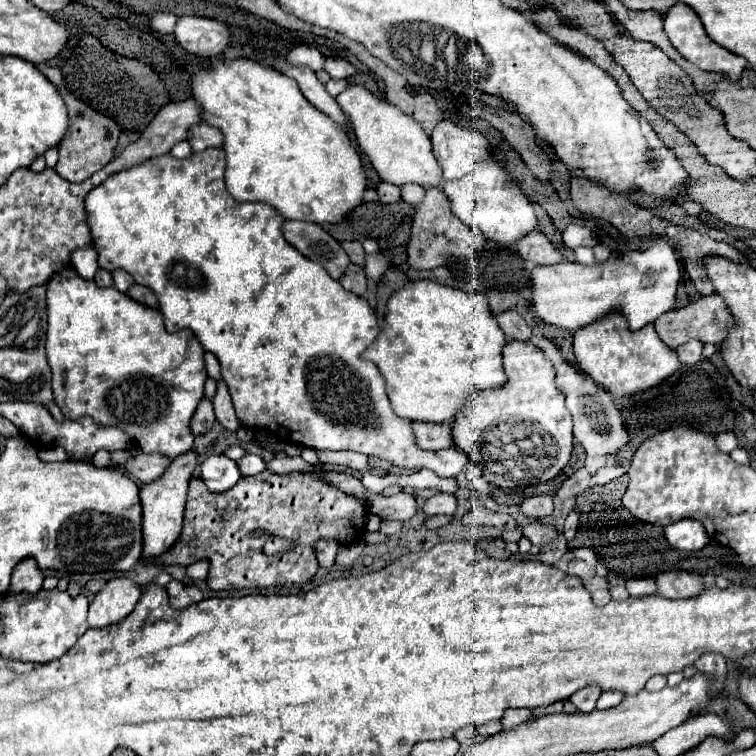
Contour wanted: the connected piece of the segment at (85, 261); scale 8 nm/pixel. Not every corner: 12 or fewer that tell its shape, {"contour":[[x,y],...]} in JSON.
{"contour":[[92,246],[72,254],[72,266],[82,278],[92,280],[98,270]]}

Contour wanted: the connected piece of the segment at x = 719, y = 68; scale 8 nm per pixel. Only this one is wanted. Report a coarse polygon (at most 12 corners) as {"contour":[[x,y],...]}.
{"contour":[[690,6],[664,16],[672,46],[694,66],[738,80],[746,60],[718,46]]}

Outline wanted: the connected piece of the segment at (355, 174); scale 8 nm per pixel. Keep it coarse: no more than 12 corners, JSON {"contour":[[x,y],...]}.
{"contour":[[214,58],[190,92],[226,188],[336,224],[366,176],[298,84]]}

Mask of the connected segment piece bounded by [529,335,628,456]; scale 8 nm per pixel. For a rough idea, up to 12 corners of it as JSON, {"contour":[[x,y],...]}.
{"contour":[[534,335],[556,370],[574,438],[592,456],[628,442],[614,396]]}

